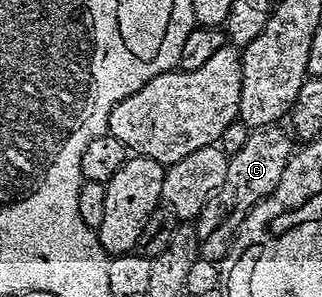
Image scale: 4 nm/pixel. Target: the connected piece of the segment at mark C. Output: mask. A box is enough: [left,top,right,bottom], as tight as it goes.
[195,126,295,262]

